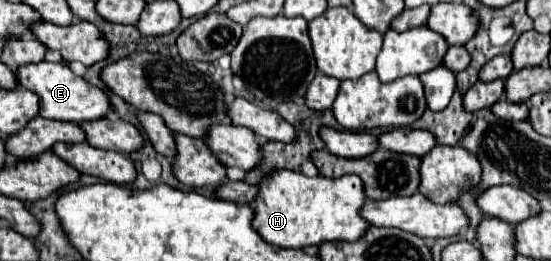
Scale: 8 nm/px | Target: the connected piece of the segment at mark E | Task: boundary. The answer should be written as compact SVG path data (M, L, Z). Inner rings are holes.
M38 62L38 64L24 64L16 70L16 80L22 88L38 94L40 98L40 116L64 122L88 122L96 120L98 116L106 116L110 110L108 98L102 90L94 88L84 78L70 72L70 68L62 62Z

